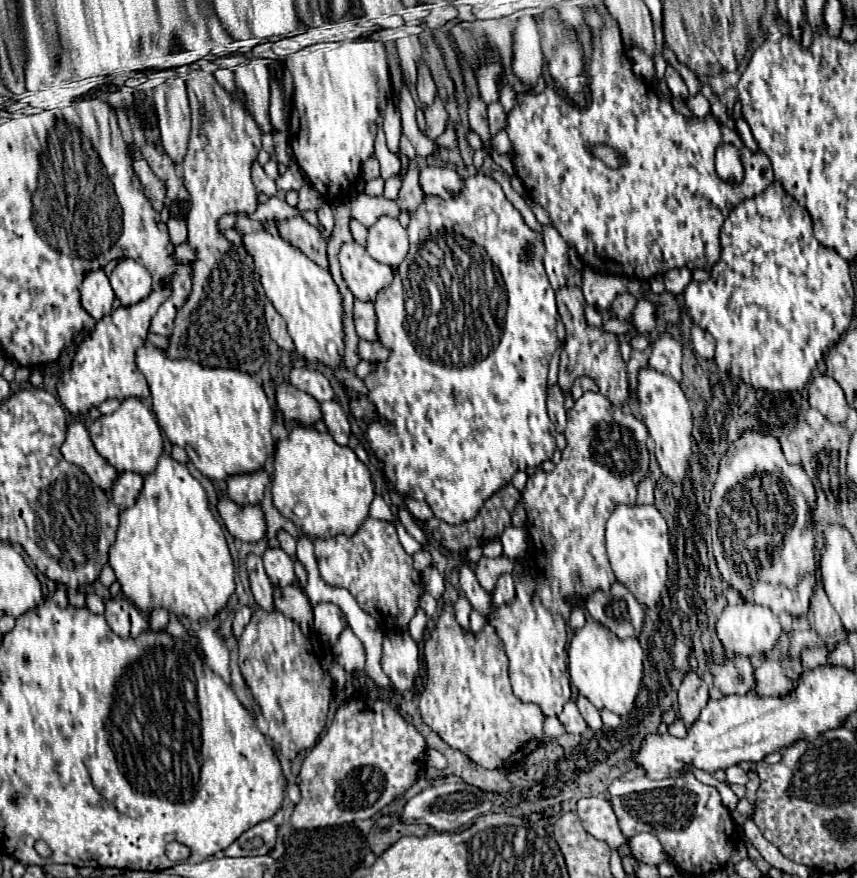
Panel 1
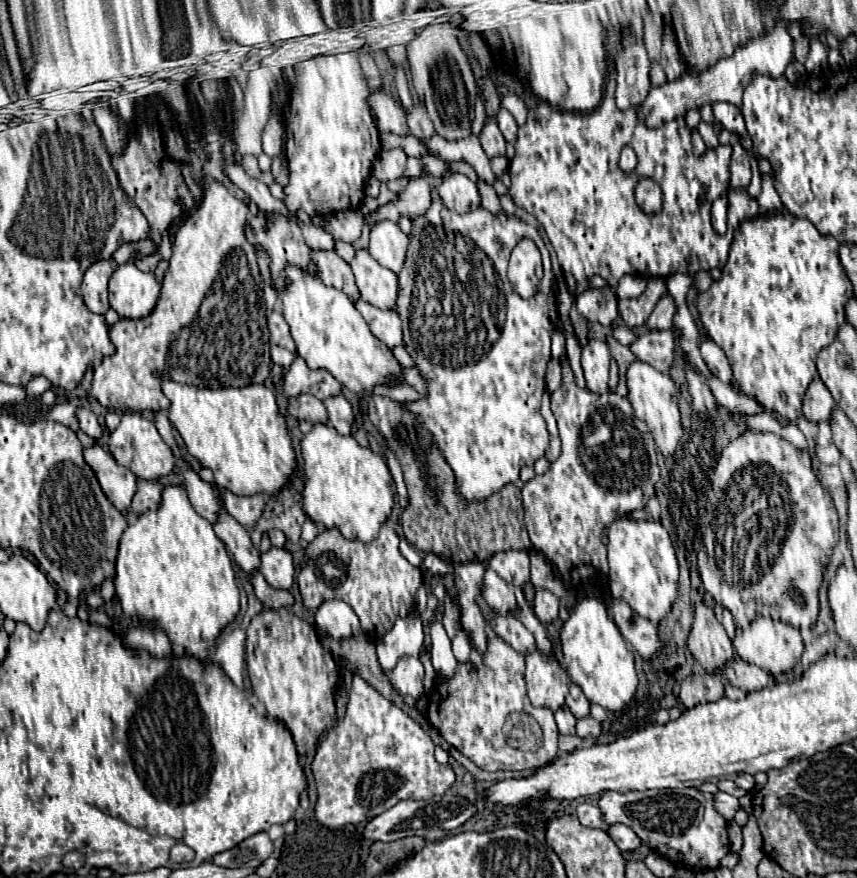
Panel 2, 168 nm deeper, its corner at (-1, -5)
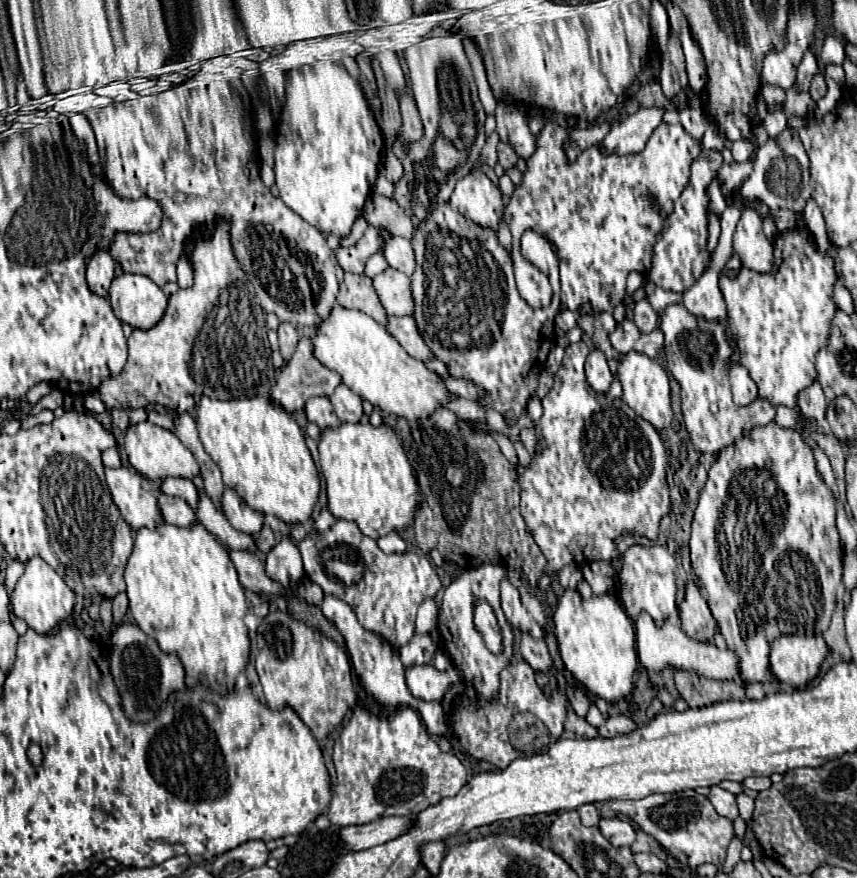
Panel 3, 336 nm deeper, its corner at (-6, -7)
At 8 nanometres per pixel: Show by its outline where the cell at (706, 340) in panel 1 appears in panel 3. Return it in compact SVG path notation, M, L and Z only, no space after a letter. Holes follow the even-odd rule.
M730 361L728 371L730 371L728 375L730 375L730 385L732 385L734 401L738 405L750 405L752 401L756 401L758 399L758 391L756 391L754 381L750 379L748 371L740 363L734 363L734 361Z

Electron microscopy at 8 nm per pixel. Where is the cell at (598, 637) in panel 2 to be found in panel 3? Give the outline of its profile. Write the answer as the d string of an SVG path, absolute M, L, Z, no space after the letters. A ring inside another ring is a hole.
M568 589L558 601L554 625L564 667L572 671L580 683L608 703L616 703L632 693L632 675L638 667L634 625L616 599L600 595L584 601L576 591Z

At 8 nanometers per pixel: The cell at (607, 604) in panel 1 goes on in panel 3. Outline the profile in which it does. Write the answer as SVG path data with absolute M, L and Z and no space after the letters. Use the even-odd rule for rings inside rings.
M640 613L640 617L634 621L636 627L636 651L640 663L650 669L650 671L662 671L664 667L674 667L674 669L688 669L696 671L698 675L704 675L708 679L718 679L718 681L740 681L742 669L740 669L740 659L736 653L730 649L718 649L712 643L700 643L690 639L682 627L678 617L666 619L662 625L658 625L648 613Z

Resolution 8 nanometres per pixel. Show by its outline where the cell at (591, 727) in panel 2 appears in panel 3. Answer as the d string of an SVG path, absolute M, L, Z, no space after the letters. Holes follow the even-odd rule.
M616 715L616 717L608 717L608 721L598 727L598 735L610 739L620 733L630 733L632 729L636 729L636 723L632 719L624 717L624 715Z

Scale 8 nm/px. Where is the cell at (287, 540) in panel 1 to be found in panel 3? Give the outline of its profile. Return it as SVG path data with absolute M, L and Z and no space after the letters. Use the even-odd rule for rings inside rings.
M264 525L264 527L262 527L260 535L254 535L254 541L256 541L256 547L258 547L260 551L264 551L264 553L268 553L268 551L276 545L274 531L272 531L268 525Z

